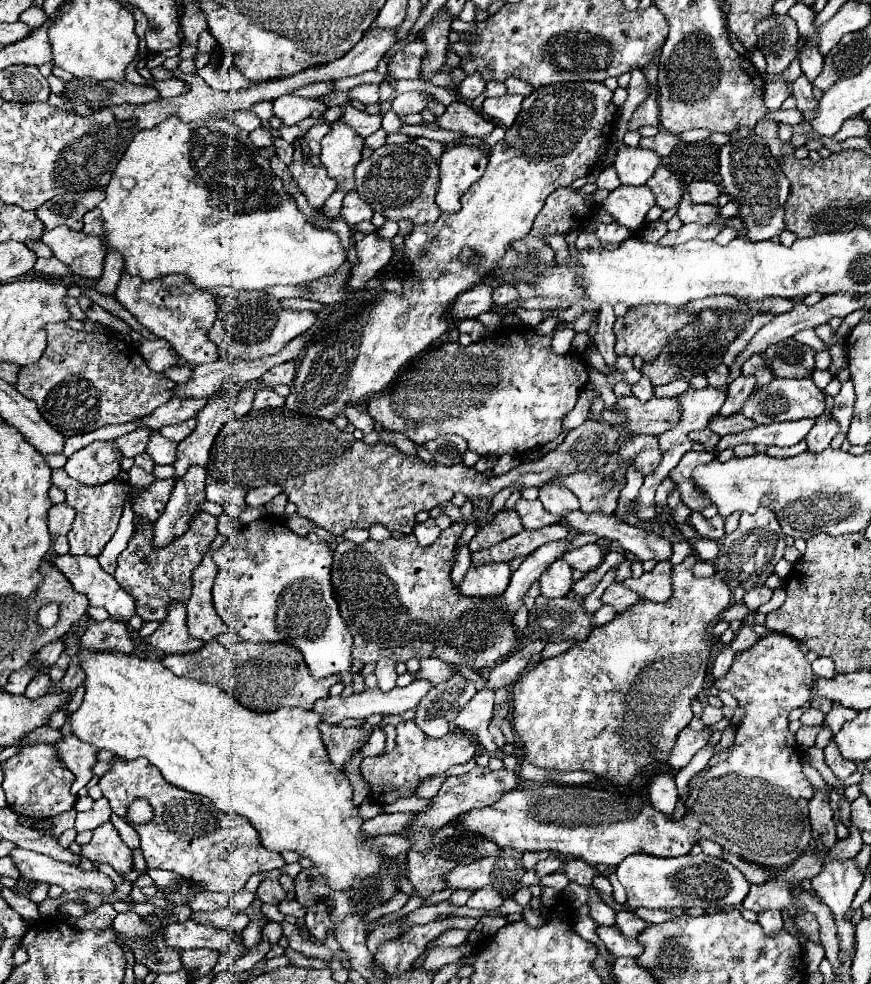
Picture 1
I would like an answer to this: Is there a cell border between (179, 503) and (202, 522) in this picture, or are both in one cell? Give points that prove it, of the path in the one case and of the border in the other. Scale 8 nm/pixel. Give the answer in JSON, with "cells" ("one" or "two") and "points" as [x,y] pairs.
{"cells":"two","points":[[167,545],[171,544],[178,536],[184,535],[184,532],[188,531],[188,524],[191,523],[192,516],[195,515],[196,512],[200,511]]}

